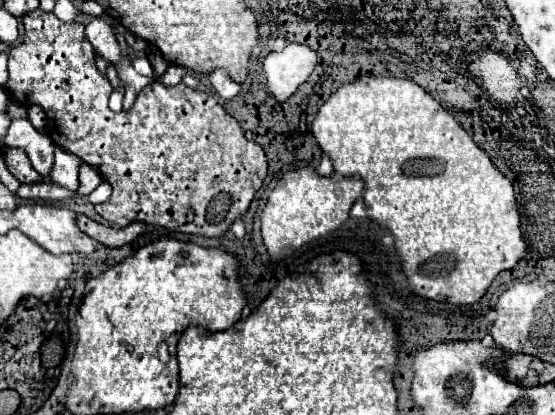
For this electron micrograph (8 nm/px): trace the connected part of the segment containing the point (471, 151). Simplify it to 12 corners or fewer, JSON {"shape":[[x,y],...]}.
{"shape":[[364,75],[314,137],[362,177],[416,295],[526,257],[512,183],[410,79]]}

